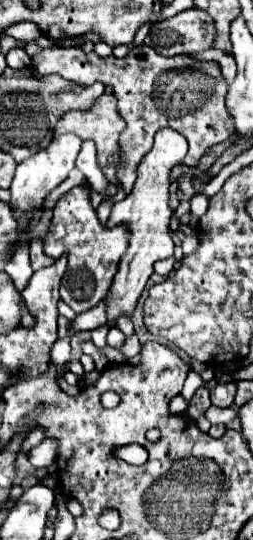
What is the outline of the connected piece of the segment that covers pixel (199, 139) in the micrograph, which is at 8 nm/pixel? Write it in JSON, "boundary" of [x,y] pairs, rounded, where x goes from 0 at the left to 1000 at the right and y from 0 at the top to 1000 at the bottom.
{"boundary":[[[569,81],[522,89],[490,107],[387,107],[372,96],[340,100],[324,89],[182,89],[126,111],[158,137],[237,137],[245,144],[332,159],[372,152],[443,159],[443,170],[466,181],[466,207],[498,222],[498,241],[474,252],[482,300],[498,307],[466,322],[498,359],[538,330],[530,311],[601,274],[625,237],[672,233],[735,252],[743,281],[727,304],[743,307],[783,307],[806,281],[822,281],[846,267],[901,259],[901,252],[925,244],[909,204],[893,204],[901,152],[877,141],[862,115],[767,111],[751,104],[648,107],[617,100],[609,89]]]}

